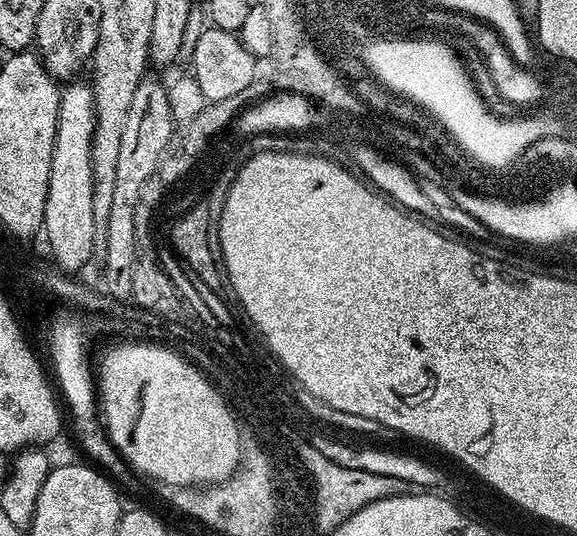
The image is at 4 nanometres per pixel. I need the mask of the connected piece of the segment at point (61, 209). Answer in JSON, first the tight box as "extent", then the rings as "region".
{"extent":[43,80,97,271],"region":[[[73,80],[63,86],[58,111],[58,127],[54,155],[50,163],[50,183],[44,208],[43,236],[48,236],[52,257],[64,271],[80,269],[92,261],[92,240],[97,233],[94,227],[94,183],[90,147],[96,130],[96,108],[92,86]]]}

